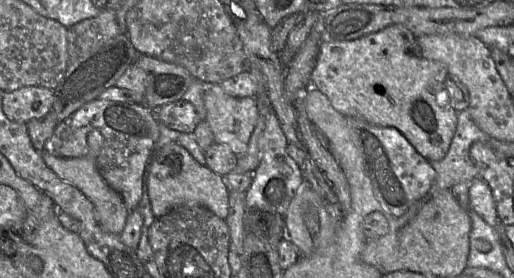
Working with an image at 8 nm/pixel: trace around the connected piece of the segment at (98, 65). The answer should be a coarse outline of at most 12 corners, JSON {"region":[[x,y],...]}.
{"region":[[121,33],[71,58],[51,111],[26,124],[44,151],[57,124],[110,87],[139,57]]}

